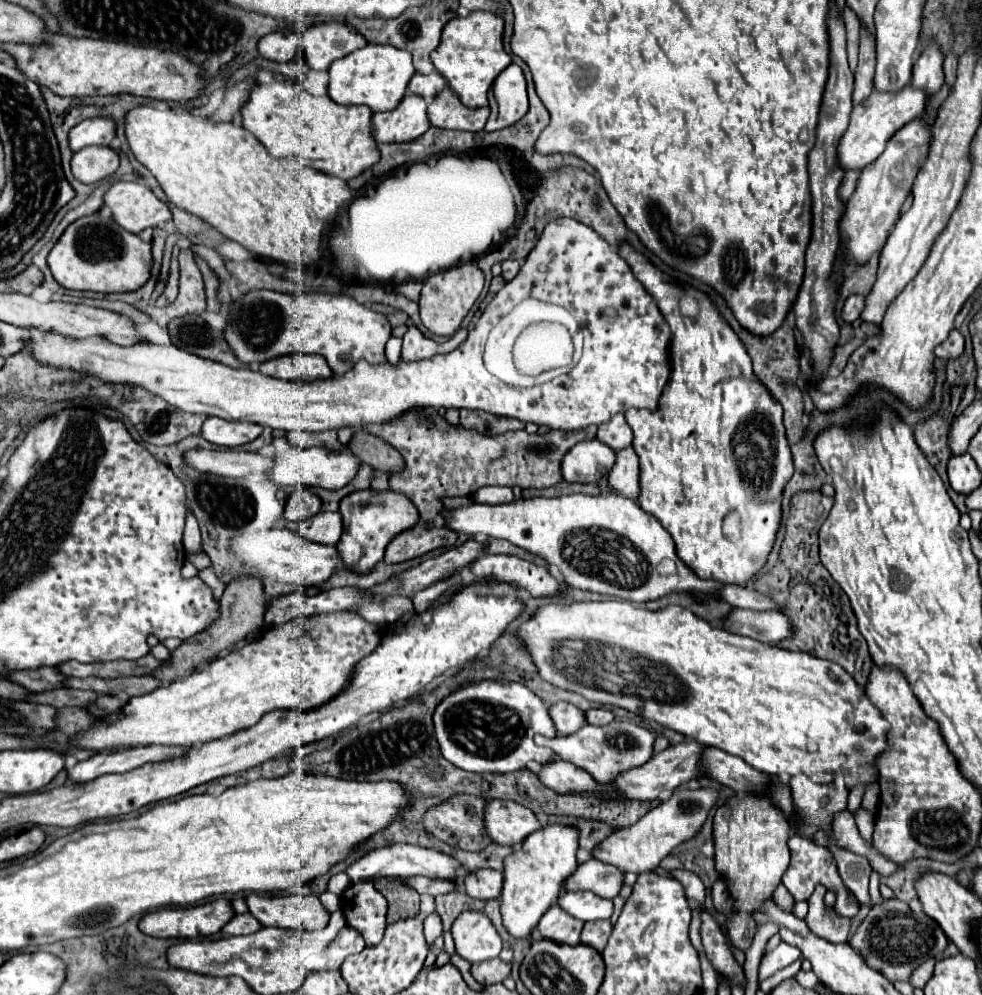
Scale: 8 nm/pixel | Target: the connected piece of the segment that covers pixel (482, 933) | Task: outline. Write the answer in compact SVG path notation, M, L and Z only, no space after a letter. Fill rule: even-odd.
M462 912L450 932L456 938L456 954L470 964L496 958L502 950L500 934L482 912Z

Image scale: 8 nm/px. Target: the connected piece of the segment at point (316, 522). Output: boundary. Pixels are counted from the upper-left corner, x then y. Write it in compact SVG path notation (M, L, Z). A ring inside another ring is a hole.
M318 512L316 516L298 522L298 532L318 544L334 546L342 536L340 512Z

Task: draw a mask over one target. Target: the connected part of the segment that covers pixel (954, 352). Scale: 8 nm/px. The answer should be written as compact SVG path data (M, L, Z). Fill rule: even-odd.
M958 330L950 332L948 340L942 342L942 344L936 348L936 356L938 356L940 360L944 360L944 362L948 362L948 360L958 360L962 352L964 352L964 336L962 336Z

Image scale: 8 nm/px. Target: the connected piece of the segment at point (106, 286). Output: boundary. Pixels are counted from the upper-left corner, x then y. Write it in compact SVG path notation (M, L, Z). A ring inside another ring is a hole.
M98 214L78 218L72 222L52 252L48 254L48 266L58 284L68 290L92 290L92 292L134 292L142 288L152 270L150 242L126 232L112 218L100 218Z

